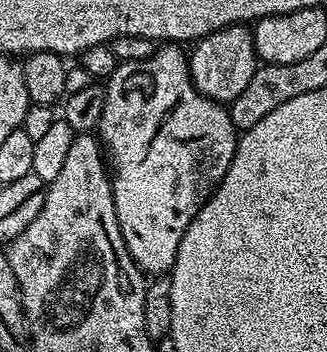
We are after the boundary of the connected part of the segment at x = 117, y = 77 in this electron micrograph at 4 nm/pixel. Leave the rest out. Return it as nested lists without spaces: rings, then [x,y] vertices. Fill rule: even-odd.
[[[162,46],[143,60],[119,63],[118,69],[105,81],[104,114],[100,114],[100,122],[96,129],[105,155],[108,157],[108,172],[112,177],[116,218],[120,222],[120,234],[124,238],[124,246],[128,246],[128,254],[134,259],[139,270],[150,278],[167,275],[173,269],[176,254],[180,250],[180,242],[184,238],[192,218],[196,218],[196,214],[206,205],[210,195],[214,193],[214,189],[224,178],[234,157],[240,135],[239,129],[234,127],[227,105],[217,100],[209,100],[208,97],[196,90],[190,77],[190,62],[187,53],[185,51],[182,53],[178,48],[181,47]]]

